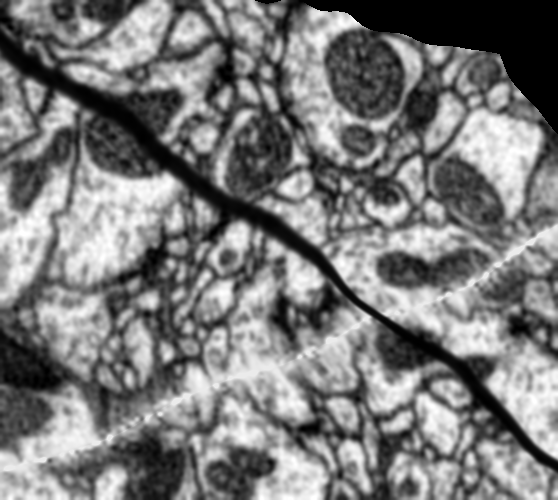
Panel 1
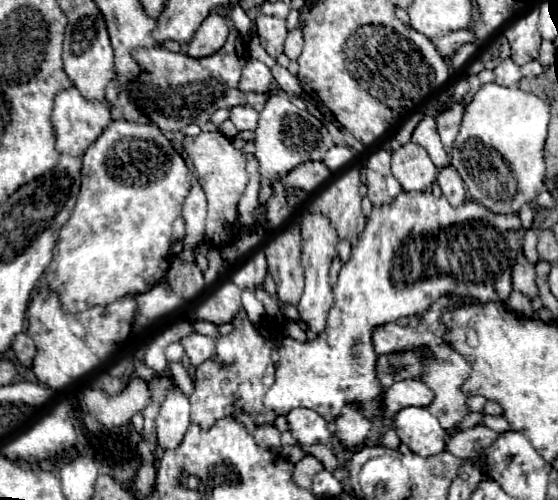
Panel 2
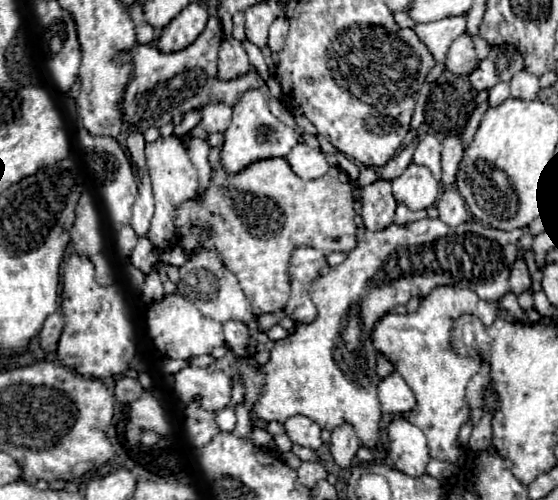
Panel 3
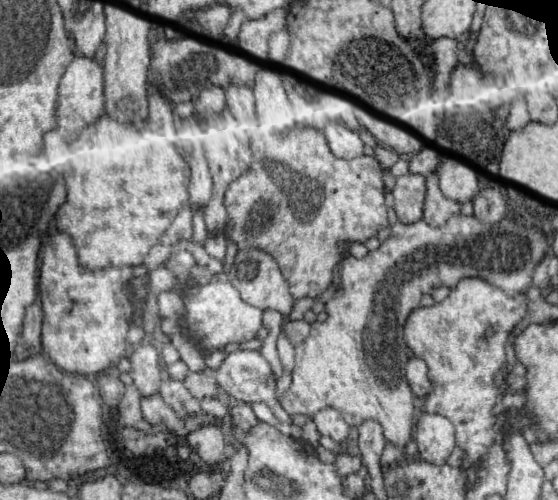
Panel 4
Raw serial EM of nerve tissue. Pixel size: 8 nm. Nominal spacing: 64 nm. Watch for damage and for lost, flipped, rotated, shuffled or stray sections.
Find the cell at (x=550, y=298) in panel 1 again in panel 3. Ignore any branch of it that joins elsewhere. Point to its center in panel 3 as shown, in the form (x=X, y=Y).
(x=521, y=281)

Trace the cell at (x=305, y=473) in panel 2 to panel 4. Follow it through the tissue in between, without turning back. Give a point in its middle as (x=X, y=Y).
(x=347, y=465)

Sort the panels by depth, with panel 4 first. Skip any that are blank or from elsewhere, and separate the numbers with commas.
4, 3, 2, 1

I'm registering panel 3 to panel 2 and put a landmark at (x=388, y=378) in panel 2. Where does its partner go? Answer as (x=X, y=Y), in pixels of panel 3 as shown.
(x=381, y=376)

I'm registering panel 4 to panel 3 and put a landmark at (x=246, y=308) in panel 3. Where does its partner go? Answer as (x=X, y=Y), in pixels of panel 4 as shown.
(x=283, y=292)

